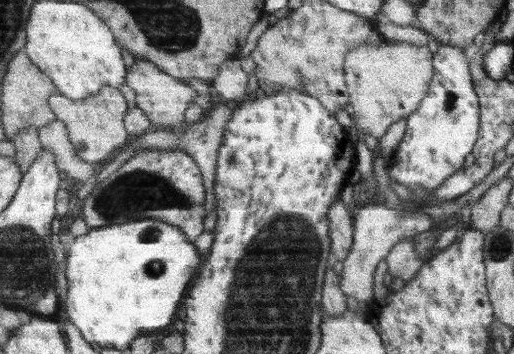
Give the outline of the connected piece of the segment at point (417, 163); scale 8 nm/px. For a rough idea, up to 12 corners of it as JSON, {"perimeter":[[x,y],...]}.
{"perimeter":[[440,45],[391,179],[435,191],[463,165],[480,110],[462,49]]}

